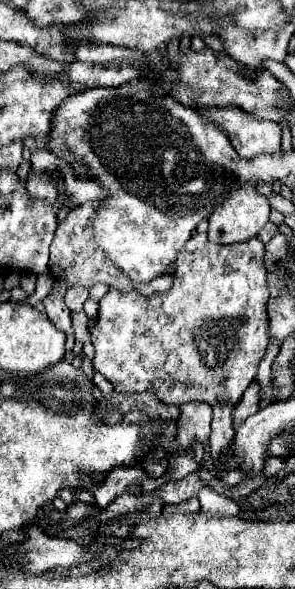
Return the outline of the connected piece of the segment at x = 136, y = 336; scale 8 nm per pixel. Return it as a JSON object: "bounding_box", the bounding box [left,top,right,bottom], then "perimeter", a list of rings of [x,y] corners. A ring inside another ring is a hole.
{"bounding_box":[90,234,270,468],"perimeter":[[[196,234],[188,240],[188,244],[180,250],[180,256],[176,258],[176,270],[174,270],[174,284],[168,292],[160,294],[160,296],[150,296],[146,298],[144,294],[140,292],[122,292],[118,288],[110,288],[106,292],[106,296],[100,300],[100,310],[98,310],[98,320],[96,320],[96,326],[90,330],[92,332],[92,344],[96,348],[94,352],[94,368],[96,372],[100,372],[112,386],[116,392],[128,392],[128,394],[140,394],[140,392],[154,392],[160,402],[164,404],[174,404],[174,406],[182,406],[184,402],[190,402],[190,400],[198,400],[198,402],[208,402],[210,406],[214,406],[214,418],[212,418],[212,436],[210,436],[210,454],[212,454],[212,460],[216,464],[216,468],[222,468],[222,462],[220,458],[224,454],[230,452],[230,446],[232,446],[232,440],[234,440],[234,430],[232,430],[232,408],[238,404],[238,400],[242,398],[242,394],[246,392],[246,388],[252,384],[252,380],[256,378],[256,372],[258,372],[258,364],[260,360],[264,358],[266,354],[266,348],[268,348],[268,342],[270,342],[270,334],[268,334],[268,312],[266,312],[266,302],[270,298],[270,292],[268,292],[268,284],[266,284],[266,266],[264,266],[264,244],[258,236],[250,238],[248,242],[240,242],[240,244],[232,244],[232,246],[220,246],[220,244],[214,244],[206,238],[206,234]],[[204,330],[204,344],[196,344],[196,332]],[[218,398],[224,398],[226,402],[220,406],[216,400]]]}

